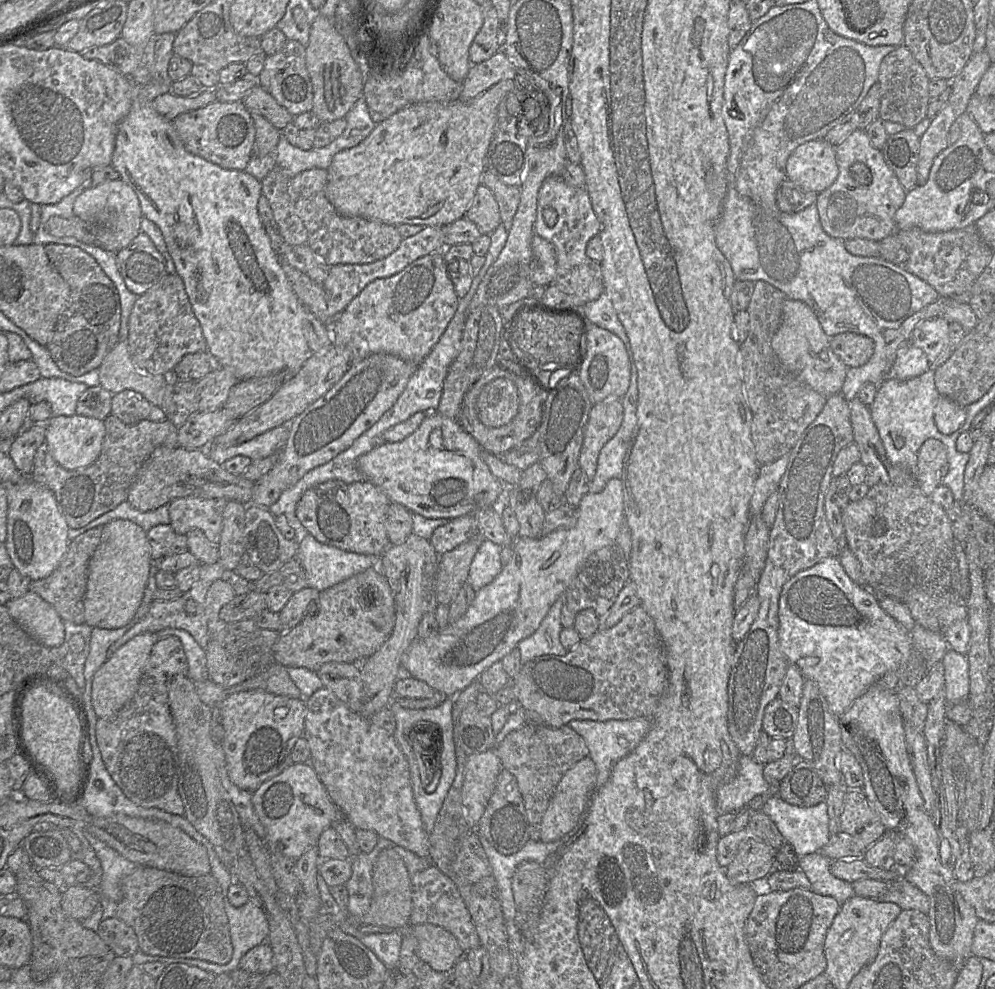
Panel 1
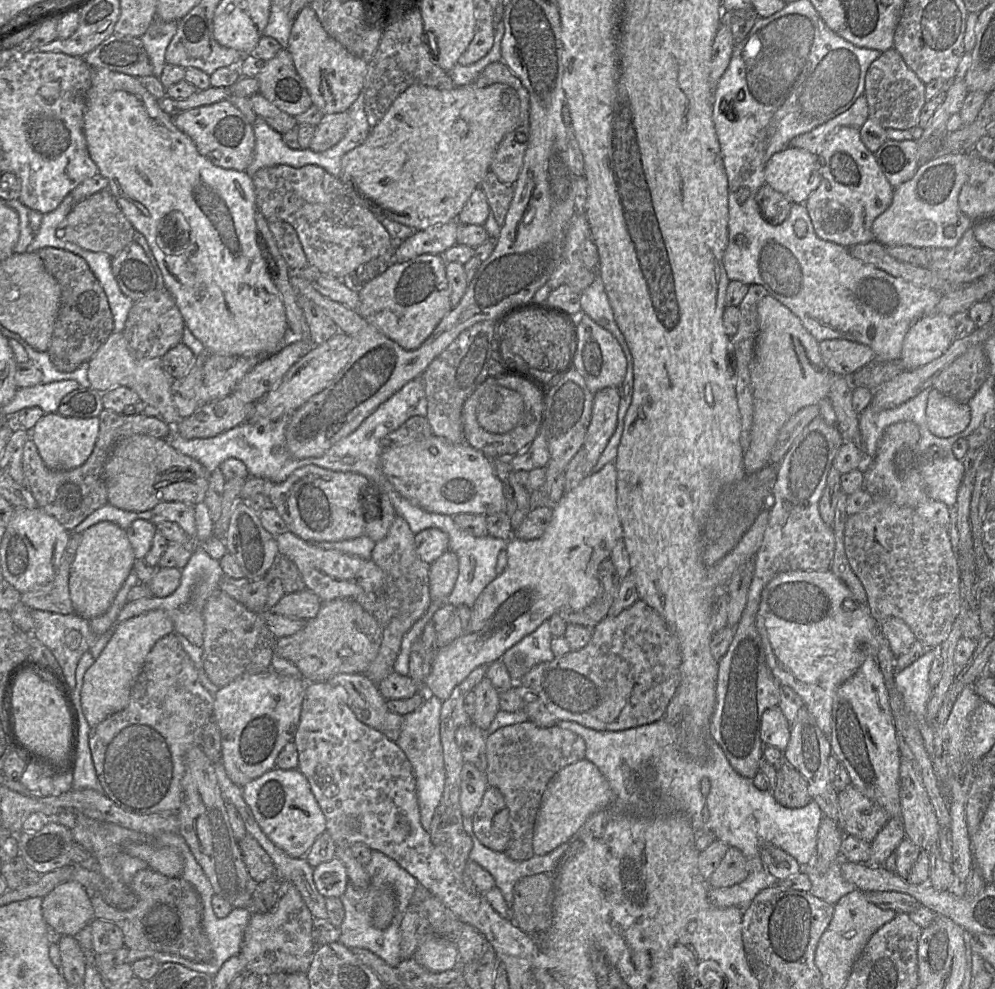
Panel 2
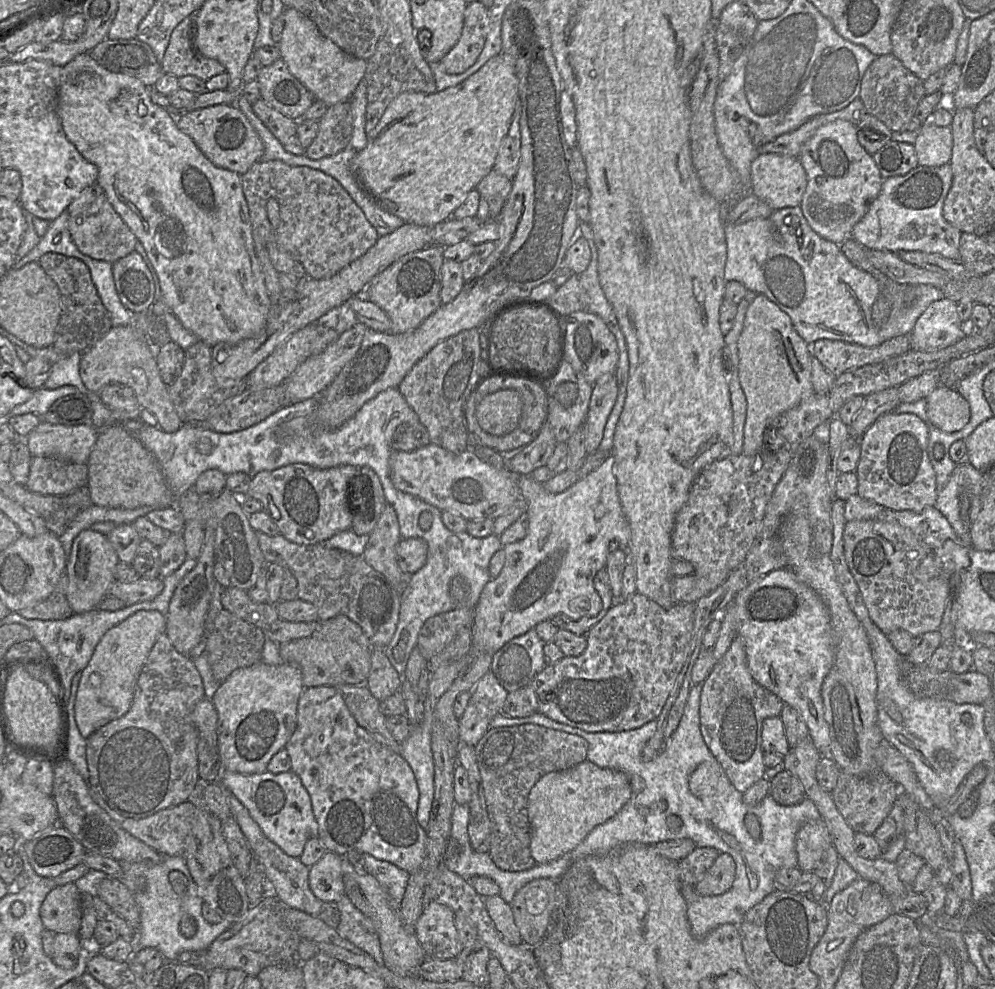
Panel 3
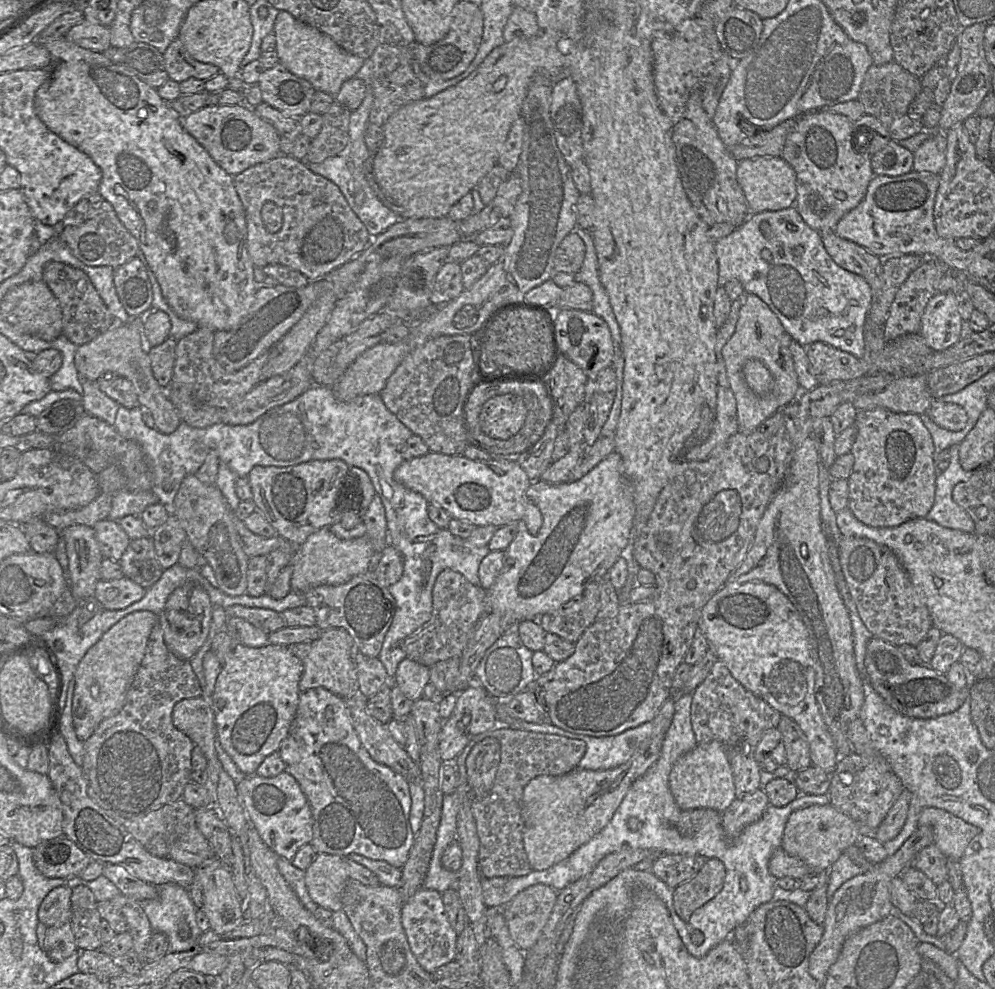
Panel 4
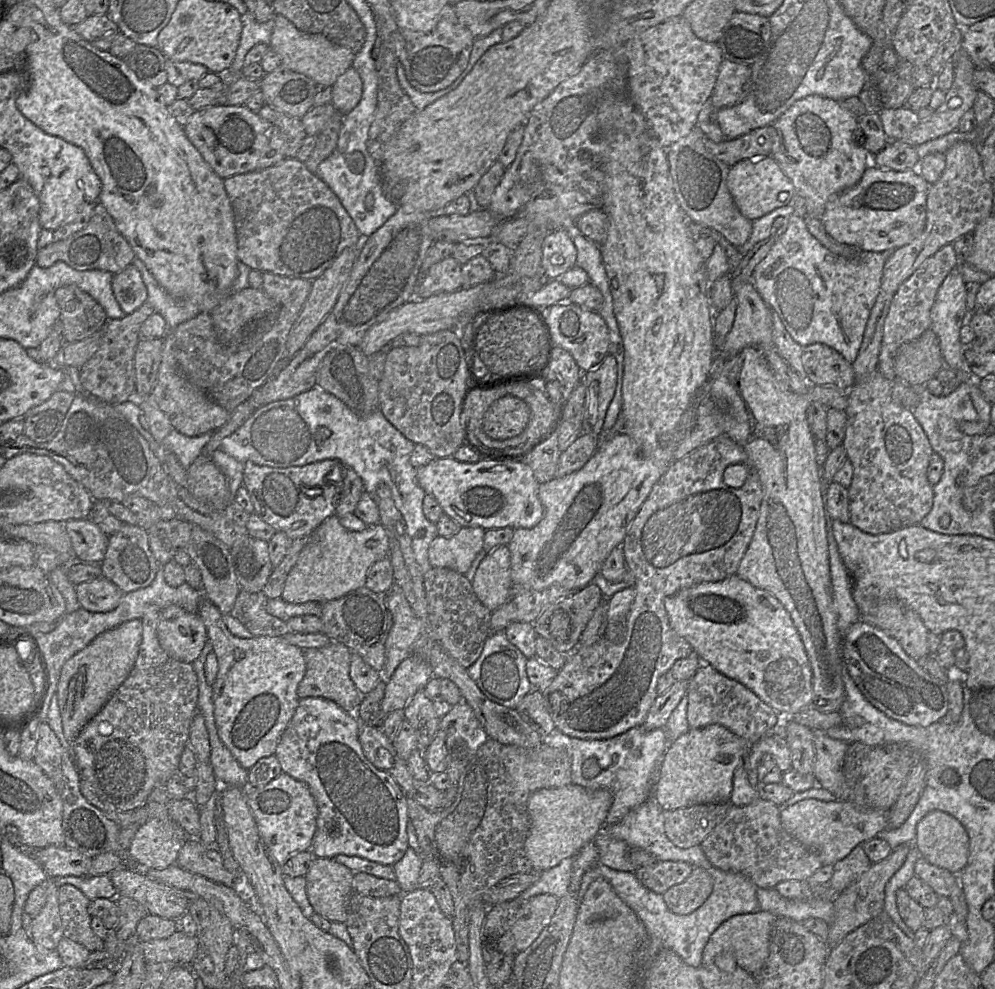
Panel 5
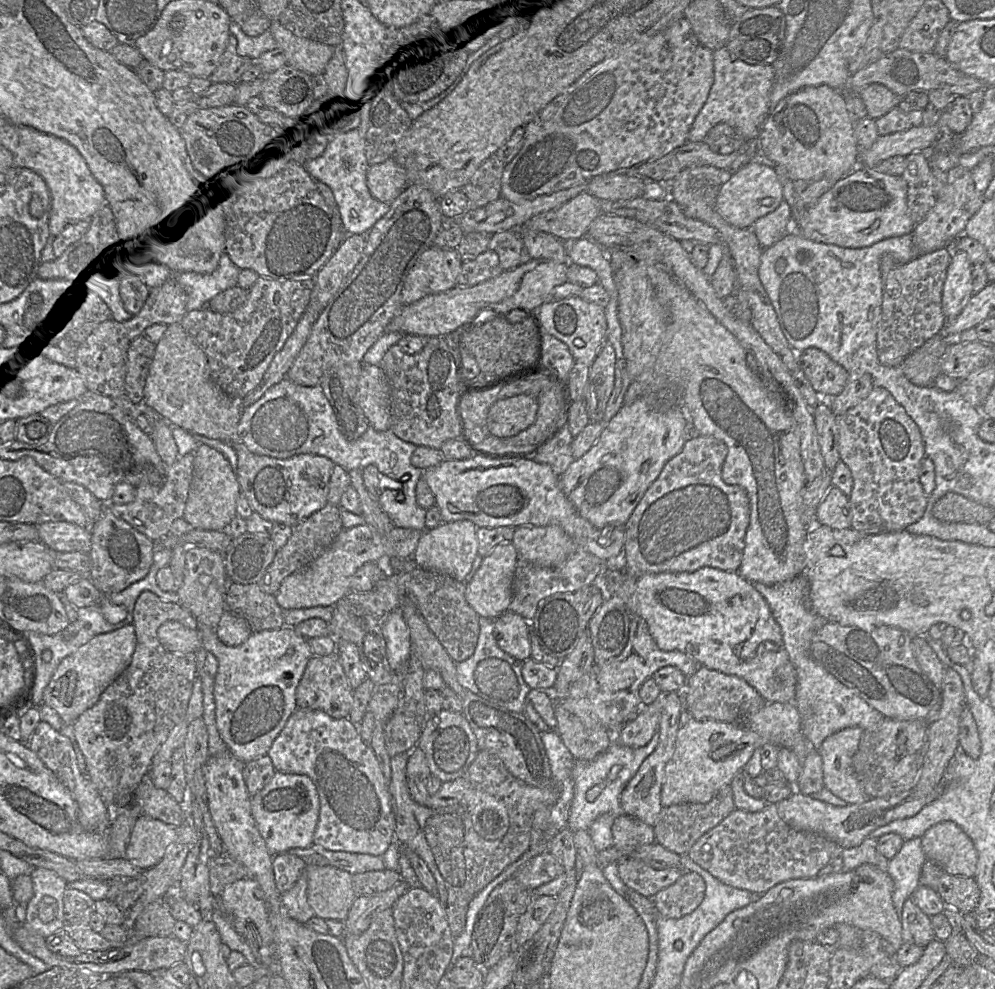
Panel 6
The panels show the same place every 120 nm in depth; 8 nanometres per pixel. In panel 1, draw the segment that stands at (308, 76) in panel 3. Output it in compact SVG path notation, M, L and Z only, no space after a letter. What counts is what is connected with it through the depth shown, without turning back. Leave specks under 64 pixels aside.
M319 15L313 21L306 46L305 62L313 87L313 107L320 123L345 118L362 96L366 73L356 62L342 35L336 30L333 19Z

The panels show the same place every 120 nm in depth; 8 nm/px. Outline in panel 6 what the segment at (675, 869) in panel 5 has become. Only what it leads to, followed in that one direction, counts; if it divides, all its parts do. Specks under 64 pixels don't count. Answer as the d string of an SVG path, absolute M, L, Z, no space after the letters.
M626 859L618 863L618 872L626 886L646 898L673 885L681 876L681 869L656 870L645 863Z

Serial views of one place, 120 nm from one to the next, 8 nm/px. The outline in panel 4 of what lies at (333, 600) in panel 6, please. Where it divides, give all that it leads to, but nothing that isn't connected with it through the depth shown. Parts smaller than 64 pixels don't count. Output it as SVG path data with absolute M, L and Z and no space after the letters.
M330 527L311 534L302 545L296 548L291 564L293 567L291 592L300 594L321 585L340 585L356 575L369 572L371 560L375 554L368 536L343 540L336 537Z

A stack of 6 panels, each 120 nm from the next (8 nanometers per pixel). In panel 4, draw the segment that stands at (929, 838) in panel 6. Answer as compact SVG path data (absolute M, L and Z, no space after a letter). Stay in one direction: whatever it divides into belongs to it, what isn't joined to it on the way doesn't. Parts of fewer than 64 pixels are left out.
M926 807L918 818L919 826L931 826L934 844L947 859L959 861L979 828L940 808Z

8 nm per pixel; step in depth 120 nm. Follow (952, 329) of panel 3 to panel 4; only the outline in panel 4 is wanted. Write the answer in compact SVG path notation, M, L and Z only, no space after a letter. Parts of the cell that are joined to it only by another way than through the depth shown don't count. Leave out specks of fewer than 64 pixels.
M935 293L923 312L919 334L932 351L942 351L961 339L962 322L956 295Z

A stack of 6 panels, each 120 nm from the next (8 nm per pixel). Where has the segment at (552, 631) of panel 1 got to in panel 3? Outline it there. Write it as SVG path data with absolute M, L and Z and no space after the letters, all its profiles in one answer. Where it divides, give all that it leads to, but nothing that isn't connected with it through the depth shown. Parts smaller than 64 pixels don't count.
M532 628L523 635L508 641L493 654L490 671L508 693L529 686L533 678L545 668L544 645L545 643L539 638L535 629Z

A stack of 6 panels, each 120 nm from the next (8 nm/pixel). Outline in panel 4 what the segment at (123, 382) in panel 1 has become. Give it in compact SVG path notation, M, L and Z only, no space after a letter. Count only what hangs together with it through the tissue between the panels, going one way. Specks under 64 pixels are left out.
M129 322L126 324L116 324L92 341L78 346L74 362L80 377L90 381L96 382L107 373L114 373L128 379L135 388L140 406L151 412L156 423L156 429L162 434L172 434L182 423L177 409L168 397L167 388L162 388L153 375L148 348L144 341L144 327L142 333L137 328L132 328Z

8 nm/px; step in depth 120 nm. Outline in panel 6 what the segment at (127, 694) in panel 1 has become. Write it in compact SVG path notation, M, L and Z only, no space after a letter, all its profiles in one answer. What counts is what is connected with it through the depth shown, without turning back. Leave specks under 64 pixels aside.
M128 624L102 633L65 657L44 689L41 704L53 708L64 724L74 721L100 698L103 691L128 667L136 647L135 628Z

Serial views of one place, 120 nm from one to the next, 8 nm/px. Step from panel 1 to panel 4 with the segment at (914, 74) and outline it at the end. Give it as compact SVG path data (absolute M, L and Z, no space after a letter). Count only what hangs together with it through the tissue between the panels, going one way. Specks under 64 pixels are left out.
M896 62L872 64L864 76L858 100L862 103L866 114L876 117L888 127L895 119L908 113L910 103L922 89L921 79Z

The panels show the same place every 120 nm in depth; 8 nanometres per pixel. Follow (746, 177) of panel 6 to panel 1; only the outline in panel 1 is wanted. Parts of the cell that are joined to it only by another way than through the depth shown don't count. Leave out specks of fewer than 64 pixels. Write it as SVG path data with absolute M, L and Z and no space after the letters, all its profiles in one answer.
M825 138L799 145L789 156L785 172L787 179L806 190L824 191L839 174L835 146Z

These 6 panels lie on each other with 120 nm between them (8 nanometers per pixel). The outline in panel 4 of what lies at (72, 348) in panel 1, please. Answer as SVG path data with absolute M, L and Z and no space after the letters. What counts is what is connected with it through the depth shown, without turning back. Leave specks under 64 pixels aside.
M51 261L43 269L43 281L57 298L62 311L62 335L76 346L86 344L115 325L115 320L85 272Z

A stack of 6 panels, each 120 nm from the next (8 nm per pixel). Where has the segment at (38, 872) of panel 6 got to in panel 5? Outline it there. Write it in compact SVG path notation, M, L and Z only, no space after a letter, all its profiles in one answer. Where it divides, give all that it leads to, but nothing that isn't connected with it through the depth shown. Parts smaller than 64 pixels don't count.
M56 878L47 879L46 902L40 913L32 918L30 933L33 940L44 948L56 950L60 940L64 937L64 929L59 911Z

